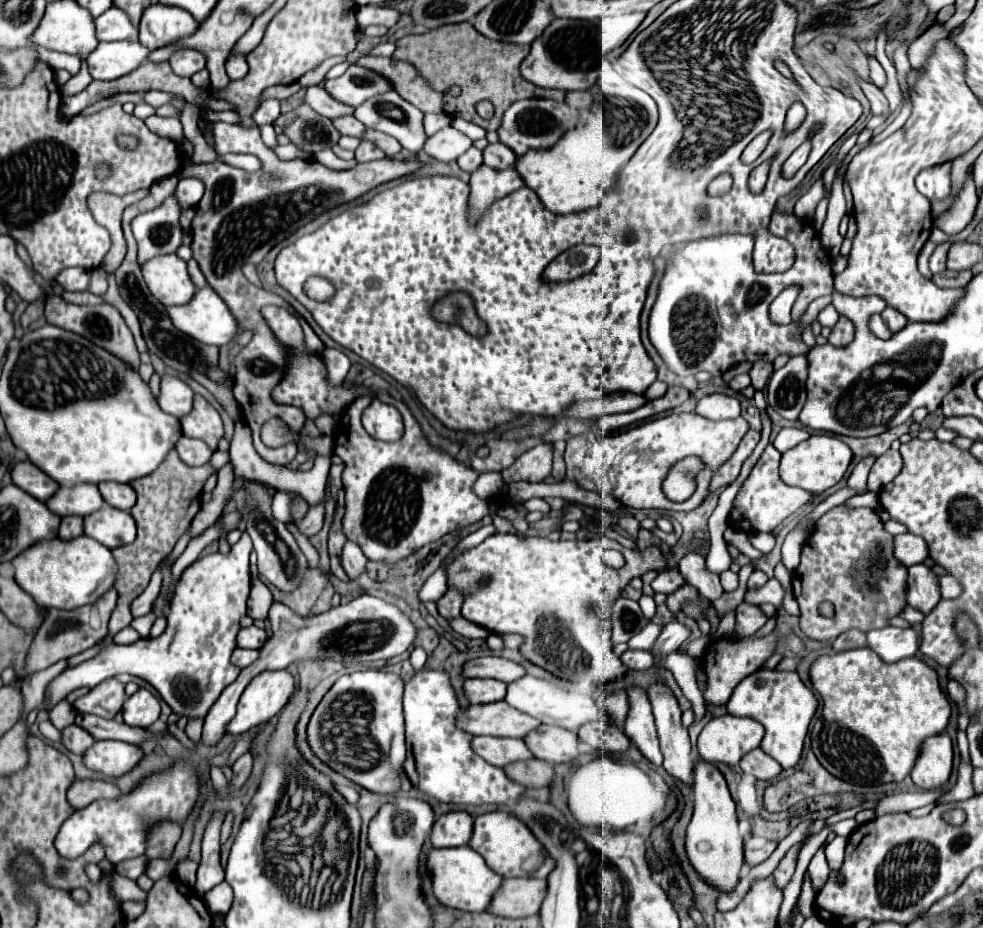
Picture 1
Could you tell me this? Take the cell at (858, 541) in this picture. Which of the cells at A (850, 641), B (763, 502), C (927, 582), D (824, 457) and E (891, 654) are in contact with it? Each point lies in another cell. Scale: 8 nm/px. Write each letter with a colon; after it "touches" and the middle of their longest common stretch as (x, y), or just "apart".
A: touches (847, 630)
B: apart
C: touches (906, 586)
D: apart
E: touches (877, 628)

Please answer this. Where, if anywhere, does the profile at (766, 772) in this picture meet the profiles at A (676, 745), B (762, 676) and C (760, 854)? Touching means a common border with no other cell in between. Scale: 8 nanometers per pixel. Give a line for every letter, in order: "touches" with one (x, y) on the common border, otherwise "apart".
A: apart
B: touches (773, 758)
C: apart

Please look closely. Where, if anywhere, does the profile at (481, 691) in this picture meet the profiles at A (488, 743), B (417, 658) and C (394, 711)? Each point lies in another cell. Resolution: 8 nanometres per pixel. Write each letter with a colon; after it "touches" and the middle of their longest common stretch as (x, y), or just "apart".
A: apart
B: apart
C: apart

